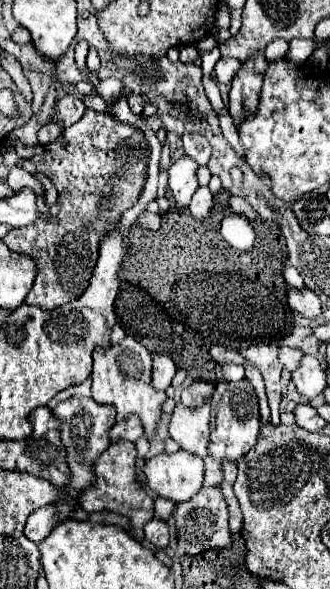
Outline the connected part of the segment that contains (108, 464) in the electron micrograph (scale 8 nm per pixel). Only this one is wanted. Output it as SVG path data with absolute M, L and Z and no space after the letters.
M119 440L111 444L95 462L95 476L97 484L89 486L81 494L81 508L87 512L101 512L101 510L113 510L131 520L131 536L137 540L143 540L143 526L153 518L153 500L141 490L141 486L135 480L135 444L127 440Z

